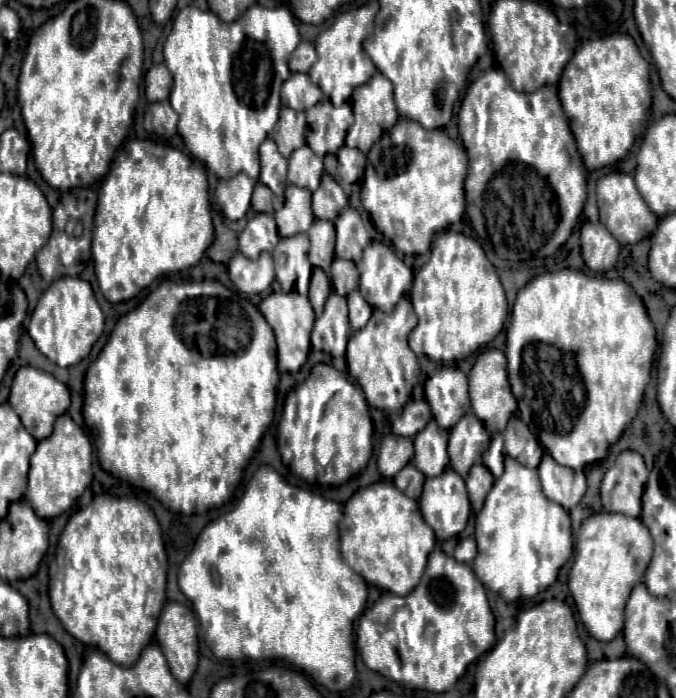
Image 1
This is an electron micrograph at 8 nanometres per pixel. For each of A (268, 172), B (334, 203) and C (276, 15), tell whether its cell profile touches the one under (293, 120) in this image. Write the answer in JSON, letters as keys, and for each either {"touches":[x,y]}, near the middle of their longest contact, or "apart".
{"A":{"touches":[277,148]},"B":"apart","C":{"touches":[277,121]}}

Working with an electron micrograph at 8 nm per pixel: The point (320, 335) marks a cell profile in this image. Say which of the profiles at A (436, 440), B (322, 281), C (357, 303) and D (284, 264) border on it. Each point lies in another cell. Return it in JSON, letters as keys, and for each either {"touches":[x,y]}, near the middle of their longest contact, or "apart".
{"A":"apart","B":{"touches":[324,305]},"C":{"touches":[348,314]},"D":"apart"}

